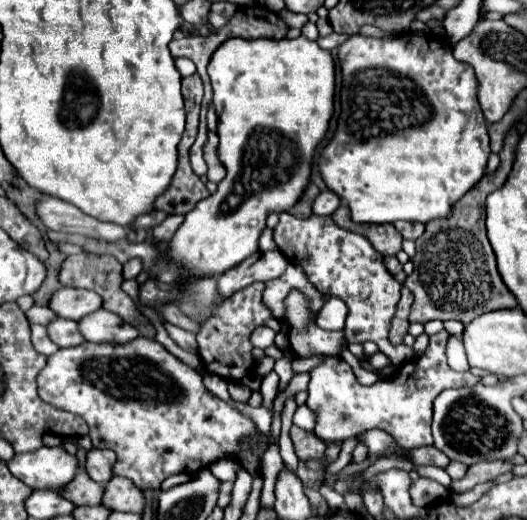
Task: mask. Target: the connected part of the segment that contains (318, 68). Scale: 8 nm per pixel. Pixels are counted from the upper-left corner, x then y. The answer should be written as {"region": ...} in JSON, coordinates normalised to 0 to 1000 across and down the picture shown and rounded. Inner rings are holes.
{"region":[[[579,69],[567,73],[537,73],[537,77],[522,77],[522,73],[488,73],[488,77],[461,77],[461,73],[438,73],[435,81],[423,81],[400,119],[397,119],[397,146],[400,146],[400,162],[404,162],[404,204],[412,212],[412,227],[416,227],[416,304],[423,312],[423,319],[431,323],[431,338],[423,342],[423,350],[416,350],[416,362],[408,373],[393,377],[389,385],[381,385],[355,415],[351,427],[340,435],[340,442],[332,446],[332,454],[321,465],[321,519],[302,523],[298,531],[290,531],[287,538],[271,542],[264,550],[264,585],[298,596],[306,585],[332,585],[336,581],[336,550],[347,546],[351,538],[370,538],[370,535],[400,535],[400,531],[419,531],[431,519],[454,512],[465,496],[472,496],[472,488],[484,488],[488,477],[488,462],[495,442],[503,438],[503,419],[510,404],[526,404],[526,408],[541,408],[548,404],[548,396],[556,396],[556,388],[564,388],[564,381],[571,377],[571,365],[579,365],[579,350],[586,350],[586,335],[590,335],[590,308],[598,296],[602,277],[617,265],[620,246],[624,246],[624,231],[632,219],[632,177],[636,177],[636,119],[628,100],[605,92],[602,81],[583,77]],[[302,546],[317,546],[324,550],[324,558],[306,558]]]}

